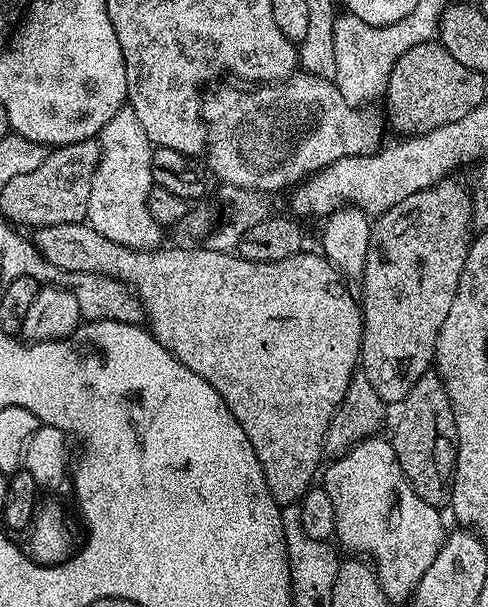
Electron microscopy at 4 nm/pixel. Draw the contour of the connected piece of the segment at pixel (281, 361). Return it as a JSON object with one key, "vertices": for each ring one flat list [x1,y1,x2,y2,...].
{"vertices":[[87,222,79,224,56,224,46,228,36,229,35,243,41,252,41,257,51,266,59,266,59,270,68,272,98,272,104,276,110,276,129,285,141,299,141,306,145,309,145,320,153,337,167,351,179,361,187,370,199,374,203,382,210,384,213,389,227,402,231,414,243,426,243,434,247,434,247,442,255,450,255,458,259,458,259,466,265,475,267,490,271,490,271,498,282,506,295,504,304,498,305,493,314,487,313,475,322,467,323,453,325,451,325,435,327,426,335,414,335,410,343,402,343,394,347,394,347,386,353,380,359,368,361,359,361,306,356,295,349,293,346,281,340,272,325,259,324,255,316,251,303,250,291,258,276,260,275,262,257,262,245,260,239,254,233,252,217,252,214,248,202,246,202,248,168,248,162,246,151,252,135,250,127,246,119,246,119,242,111,242,109,238,103,238,103,234,96,232]]}

